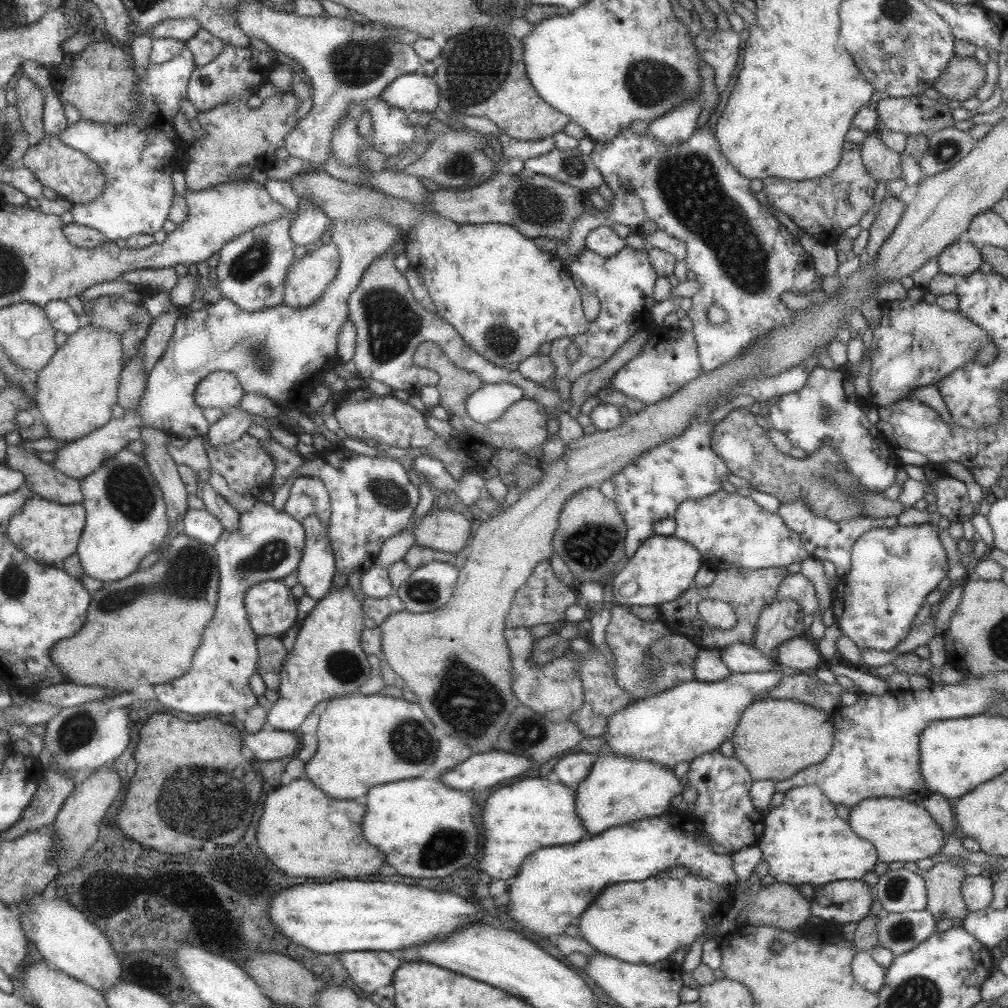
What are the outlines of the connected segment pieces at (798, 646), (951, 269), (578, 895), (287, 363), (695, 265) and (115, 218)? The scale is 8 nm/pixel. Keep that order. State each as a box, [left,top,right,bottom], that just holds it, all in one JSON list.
[[777,637,821,673],[937,241,983,276],[505,810,737,940],[51,217,404,480],[554,126,822,373],[57,46,195,242]]

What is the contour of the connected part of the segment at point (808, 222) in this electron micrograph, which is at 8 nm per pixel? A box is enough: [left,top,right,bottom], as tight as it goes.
[762,142,876,240]

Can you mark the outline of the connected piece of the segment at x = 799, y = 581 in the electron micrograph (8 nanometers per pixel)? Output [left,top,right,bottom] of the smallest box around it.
[774,573,818,615]

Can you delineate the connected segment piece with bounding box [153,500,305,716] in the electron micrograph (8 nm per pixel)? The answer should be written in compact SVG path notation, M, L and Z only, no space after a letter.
M256 500L251 510L239 514L237 530L223 530L213 544L218 575L218 600L215 613L205 626L199 647L193 652L189 670L180 677L171 679L167 684L154 685L155 698L167 710L176 710L187 714L209 714L209 716L241 716L252 708L257 699L249 688L249 676L257 670L258 650L256 635L251 630L244 610L243 598L247 588L259 582L280 581L296 570L305 542L304 528L285 511L275 510L271 504Z

